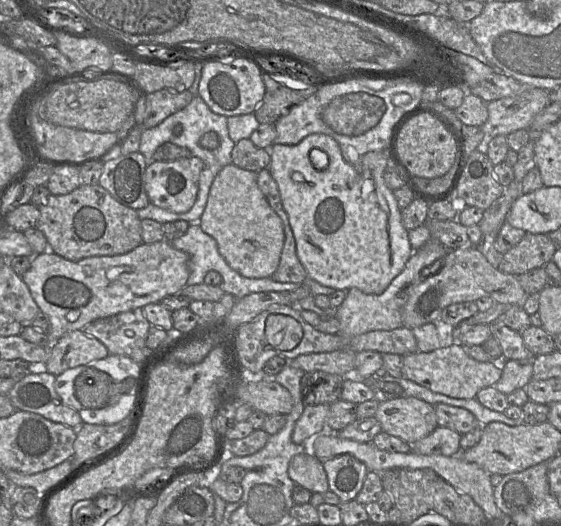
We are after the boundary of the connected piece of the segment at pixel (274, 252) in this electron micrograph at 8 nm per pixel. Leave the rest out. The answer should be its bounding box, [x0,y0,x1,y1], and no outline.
[199,164,285,278]

